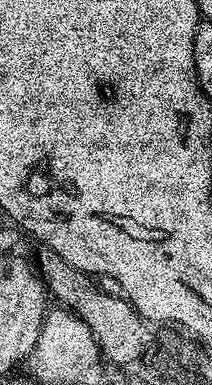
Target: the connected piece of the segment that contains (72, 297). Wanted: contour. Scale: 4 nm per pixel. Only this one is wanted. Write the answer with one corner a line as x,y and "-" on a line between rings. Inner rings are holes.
44,247
39,252
41,252
40,265
37,264
36,269
47,292
53,298
55,296
59,304
77,314
86,326
94,327
96,335
104,343
104,350
110,357
118,361
134,359
146,345
146,331
140,325
141,316
134,306
123,296
116,297
102,291
95,283
97,280
89,272
64,262
56,251

